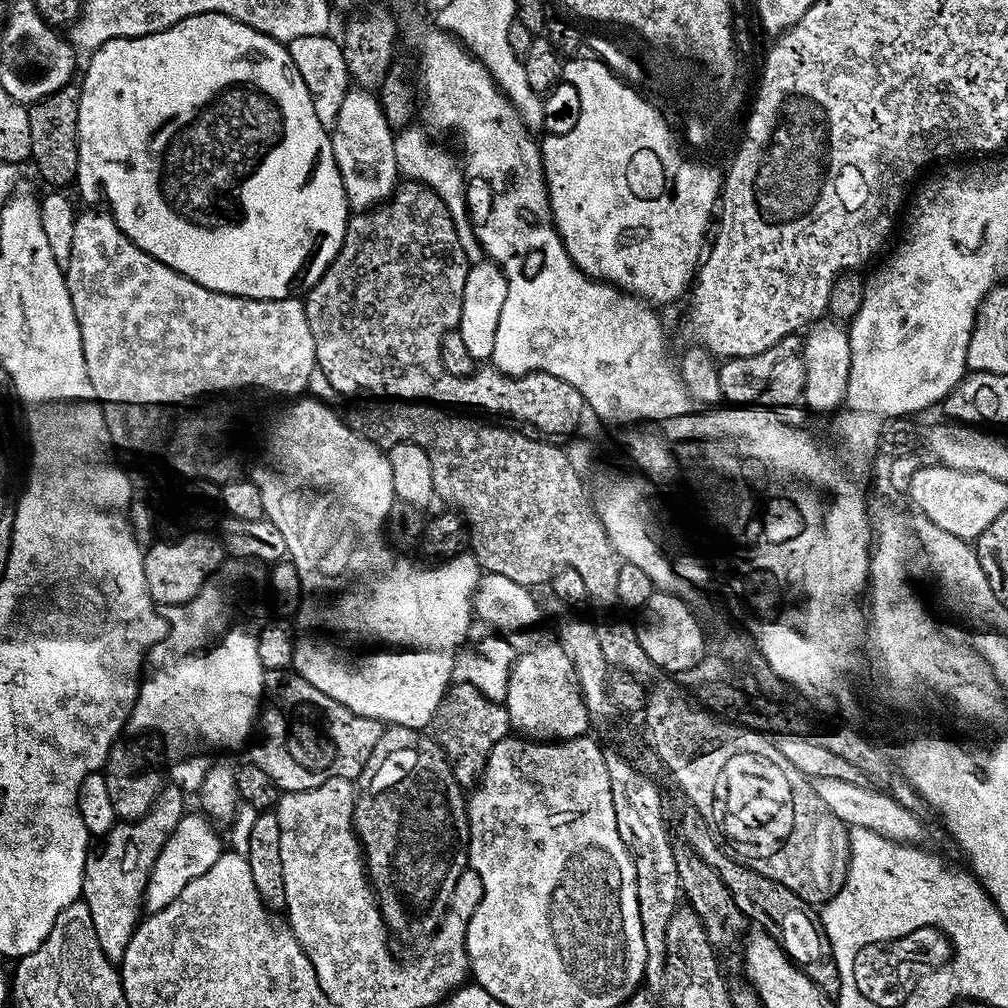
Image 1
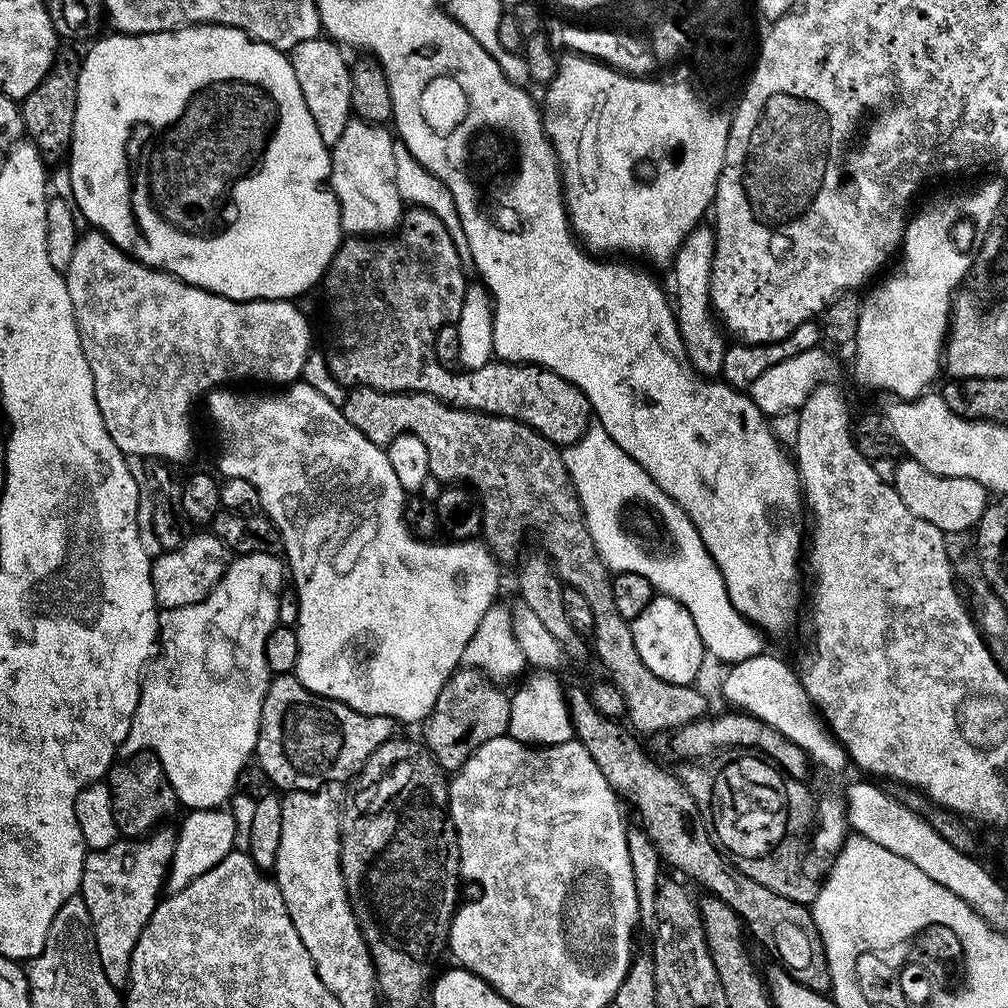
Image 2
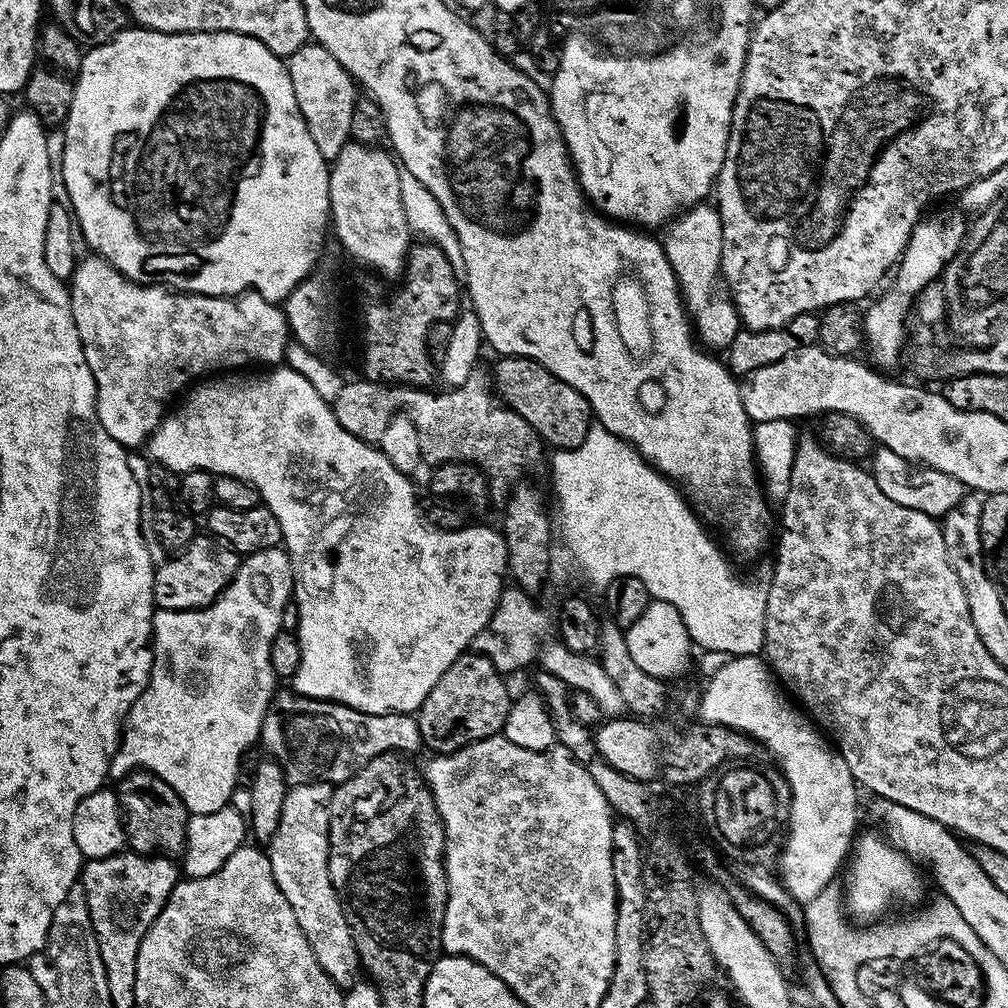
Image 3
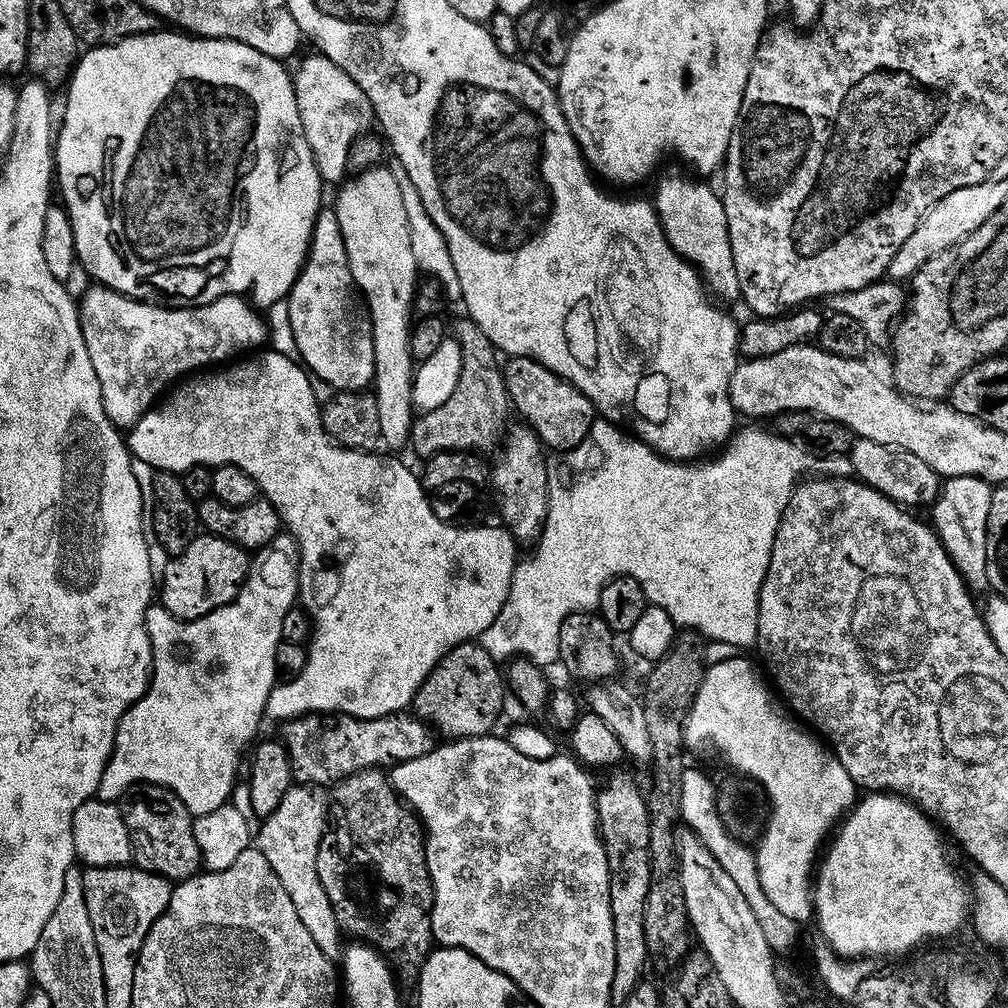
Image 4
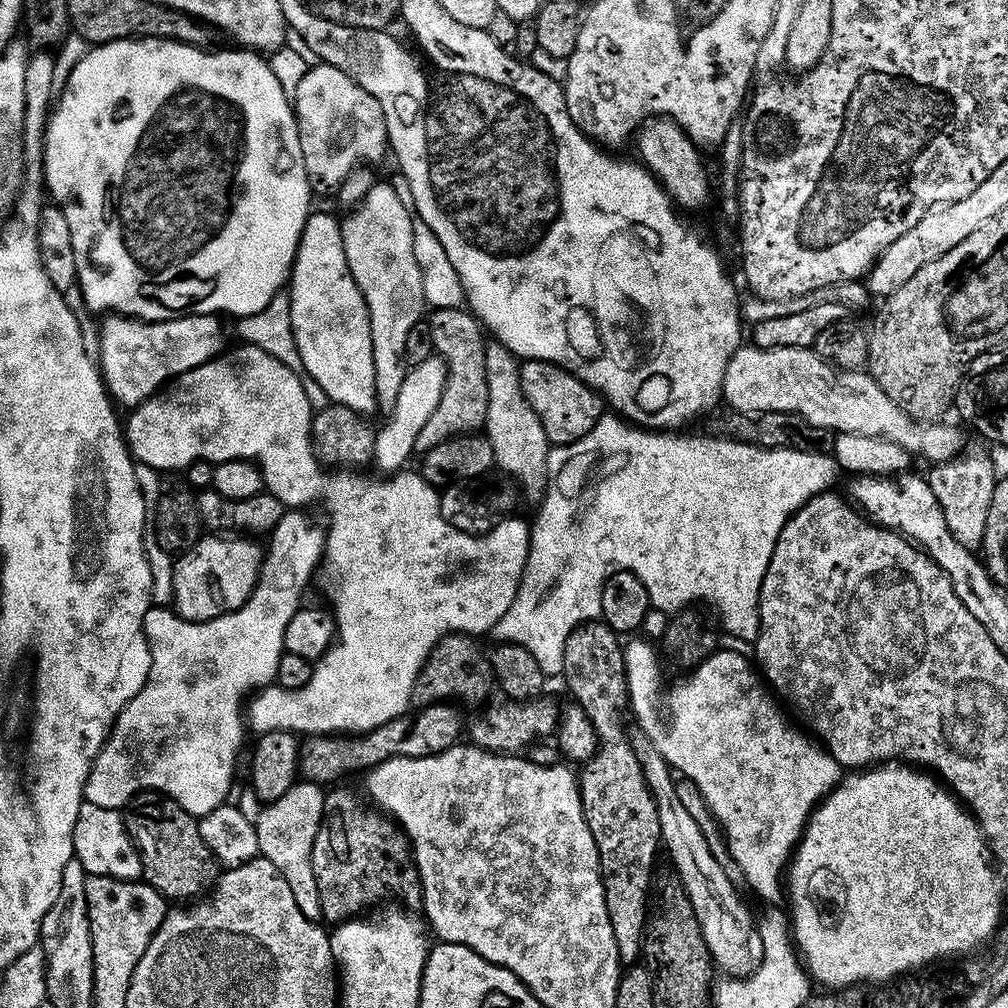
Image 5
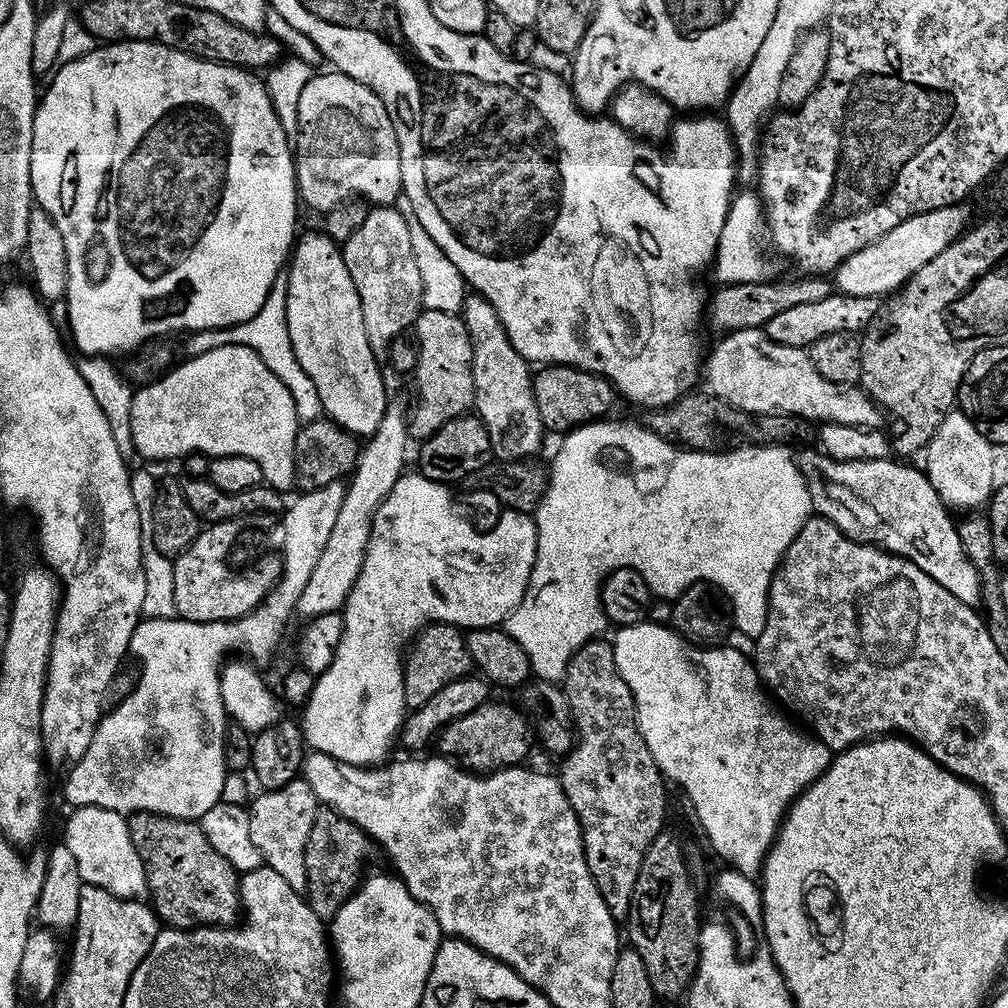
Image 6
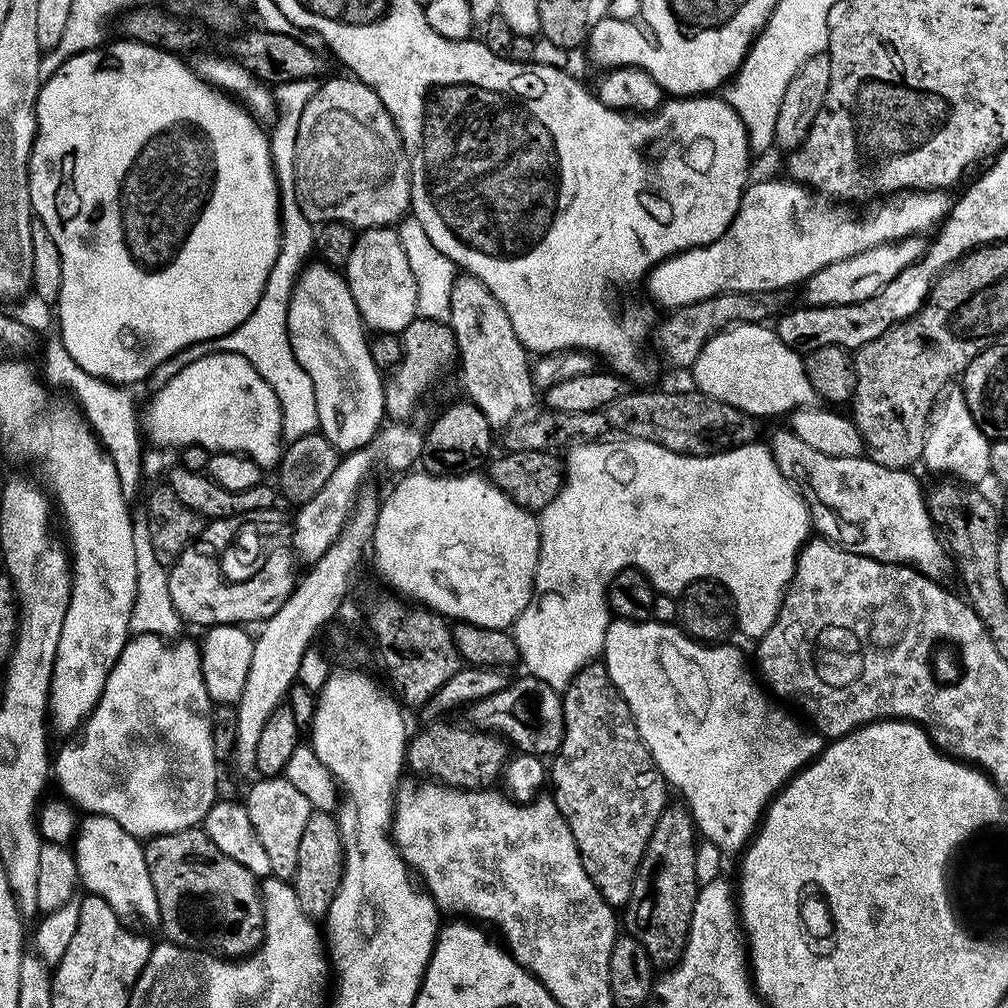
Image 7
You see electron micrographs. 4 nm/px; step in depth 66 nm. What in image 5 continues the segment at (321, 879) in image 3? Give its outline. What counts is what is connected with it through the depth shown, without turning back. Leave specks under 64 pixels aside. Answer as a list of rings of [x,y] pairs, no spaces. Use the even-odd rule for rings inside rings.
[[[297,782],[282,798],[273,804],[265,804],[259,810],[260,817],[254,823],[258,834],[260,855],[265,856],[274,866],[278,866],[278,874],[286,878],[290,891],[294,893],[294,902],[298,902],[298,910],[306,914],[306,918],[316,922],[321,919],[320,899],[318,898],[318,882],[314,882],[314,866],[312,851],[314,838],[324,822],[324,798],[326,792],[319,784]]]

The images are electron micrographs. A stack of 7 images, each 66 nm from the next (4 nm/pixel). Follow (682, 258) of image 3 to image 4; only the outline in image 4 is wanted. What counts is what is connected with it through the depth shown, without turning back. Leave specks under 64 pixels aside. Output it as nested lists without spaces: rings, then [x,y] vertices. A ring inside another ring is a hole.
[[[664,176],[656,184],[654,207],[670,246],[700,273],[707,291],[713,297],[721,296],[716,297],[721,301],[739,301],[740,287],[734,271],[734,254],[730,250],[728,219],[717,189],[715,192],[710,185],[684,176]]]

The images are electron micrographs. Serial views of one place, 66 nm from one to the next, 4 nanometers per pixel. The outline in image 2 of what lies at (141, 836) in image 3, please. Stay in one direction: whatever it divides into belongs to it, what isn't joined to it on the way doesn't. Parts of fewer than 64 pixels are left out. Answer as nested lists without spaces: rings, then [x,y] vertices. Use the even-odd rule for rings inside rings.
[[[134,752],[123,758],[113,763],[106,777],[116,815],[116,827],[124,838],[146,836],[153,828],[163,825],[167,821],[164,819],[178,808],[176,791],[166,778],[166,770],[162,770],[162,762],[158,762],[151,752]]]

